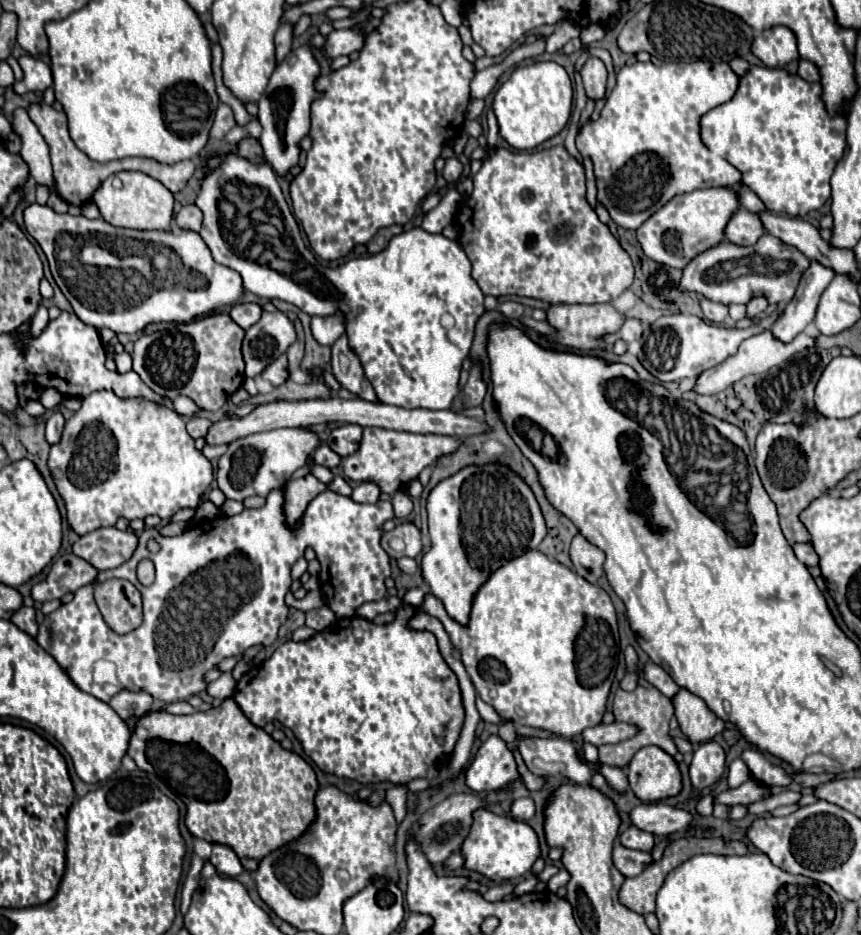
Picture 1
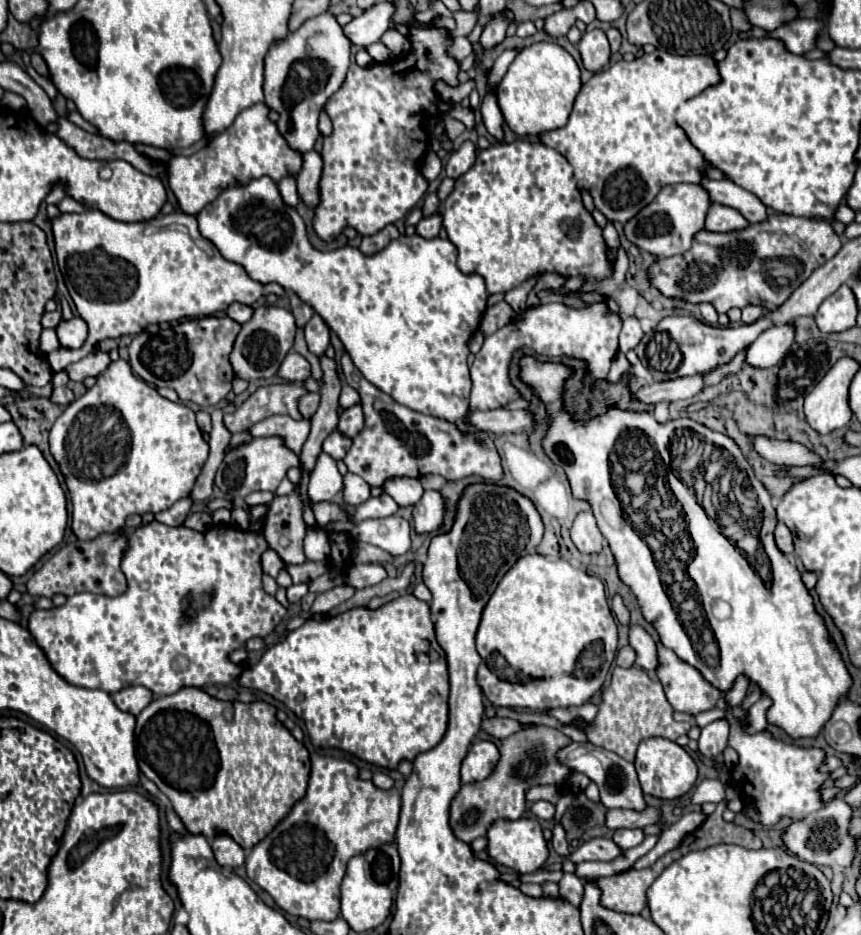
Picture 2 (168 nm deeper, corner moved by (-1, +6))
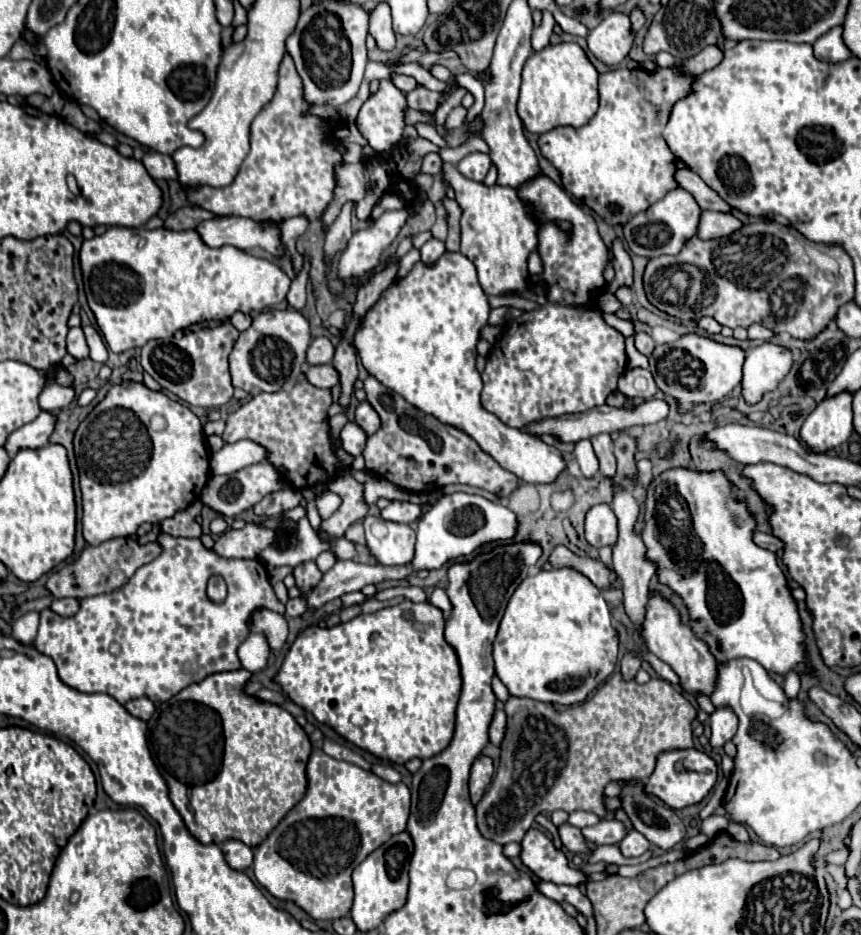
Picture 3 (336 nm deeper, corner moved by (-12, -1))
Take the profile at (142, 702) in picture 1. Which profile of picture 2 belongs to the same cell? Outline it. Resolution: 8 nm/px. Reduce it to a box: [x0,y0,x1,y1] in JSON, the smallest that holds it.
[111,685,153,715]

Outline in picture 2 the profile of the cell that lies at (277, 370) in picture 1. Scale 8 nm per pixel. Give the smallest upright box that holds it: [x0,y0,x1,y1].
[277,351,311,381]

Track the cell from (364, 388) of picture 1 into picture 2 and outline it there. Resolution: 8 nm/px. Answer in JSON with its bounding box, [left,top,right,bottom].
[341,353,503,487]

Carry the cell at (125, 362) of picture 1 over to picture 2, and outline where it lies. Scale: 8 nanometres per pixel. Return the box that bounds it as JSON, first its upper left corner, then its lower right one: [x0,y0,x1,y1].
[49,359,209,541]

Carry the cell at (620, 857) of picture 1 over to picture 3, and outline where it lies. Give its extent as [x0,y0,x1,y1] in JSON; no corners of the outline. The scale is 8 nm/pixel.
[558,822,588,854]

